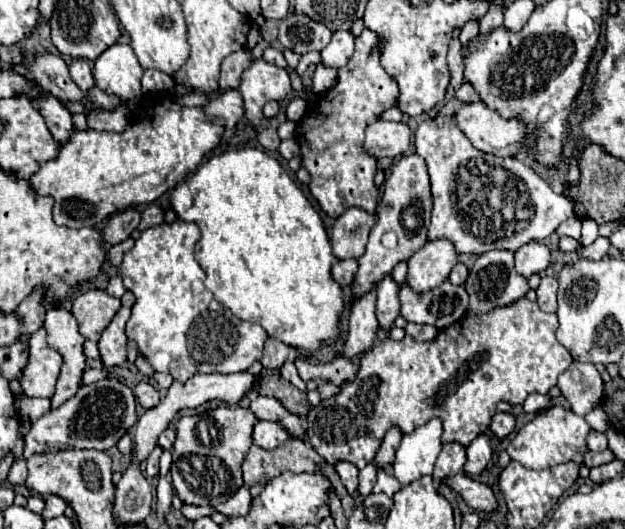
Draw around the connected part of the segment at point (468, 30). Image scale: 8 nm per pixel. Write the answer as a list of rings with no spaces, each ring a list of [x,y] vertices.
[[[476,20],[466,22],[466,24],[464,24],[464,28],[462,28],[462,34],[460,34],[460,42],[466,46],[472,38],[476,38],[476,36],[478,36],[478,32],[480,32],[480,24],[478,24]]]

